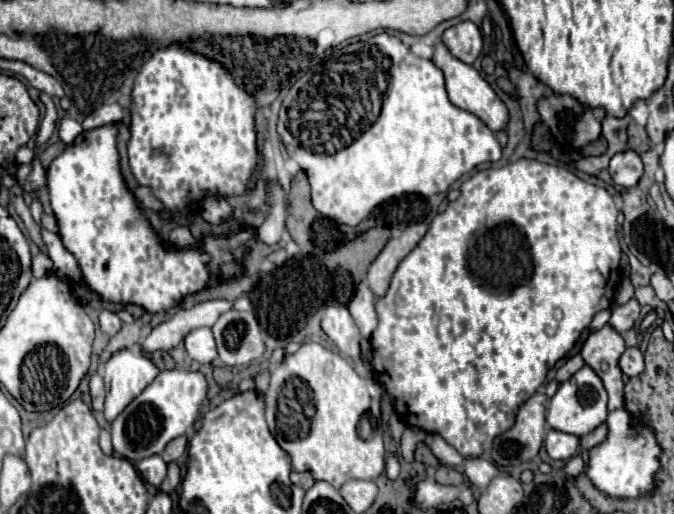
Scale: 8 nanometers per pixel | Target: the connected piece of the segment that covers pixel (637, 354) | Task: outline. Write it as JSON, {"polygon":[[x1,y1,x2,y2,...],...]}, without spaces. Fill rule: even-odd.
{"polygon":[[626,348,620,358,620,368,628,376,638,376,644,370,644,356,638,348]]}

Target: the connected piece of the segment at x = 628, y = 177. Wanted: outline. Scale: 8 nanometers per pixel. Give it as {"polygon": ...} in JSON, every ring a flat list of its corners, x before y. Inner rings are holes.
{"polygon":[[626,150,616,154,610,160,610,168,608,172,612,174,612,180,622,186,622,188,632,188,638,184,644,168,642,168,642,160,634,150]]}

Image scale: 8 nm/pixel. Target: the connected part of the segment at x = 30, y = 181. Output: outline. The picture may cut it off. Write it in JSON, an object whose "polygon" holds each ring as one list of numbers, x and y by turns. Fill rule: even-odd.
{"polygon":[[38,160,32,162,32,172,26,178,26,182,22,184,26,192,36,192,38,188,42,188,46,184,46,170,42,168,42,164]]}

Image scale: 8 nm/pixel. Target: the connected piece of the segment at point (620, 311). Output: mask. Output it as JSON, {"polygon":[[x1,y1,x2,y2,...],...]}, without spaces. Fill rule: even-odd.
{"polygon":[[632,298,630,302,612,308,612,316,610,316,610,322,608,322,608,324,610,324,616,332,624,334,624,332,630,330,630,326,634,326,638,314,640,314,640,304,638,304,636,298]]}

